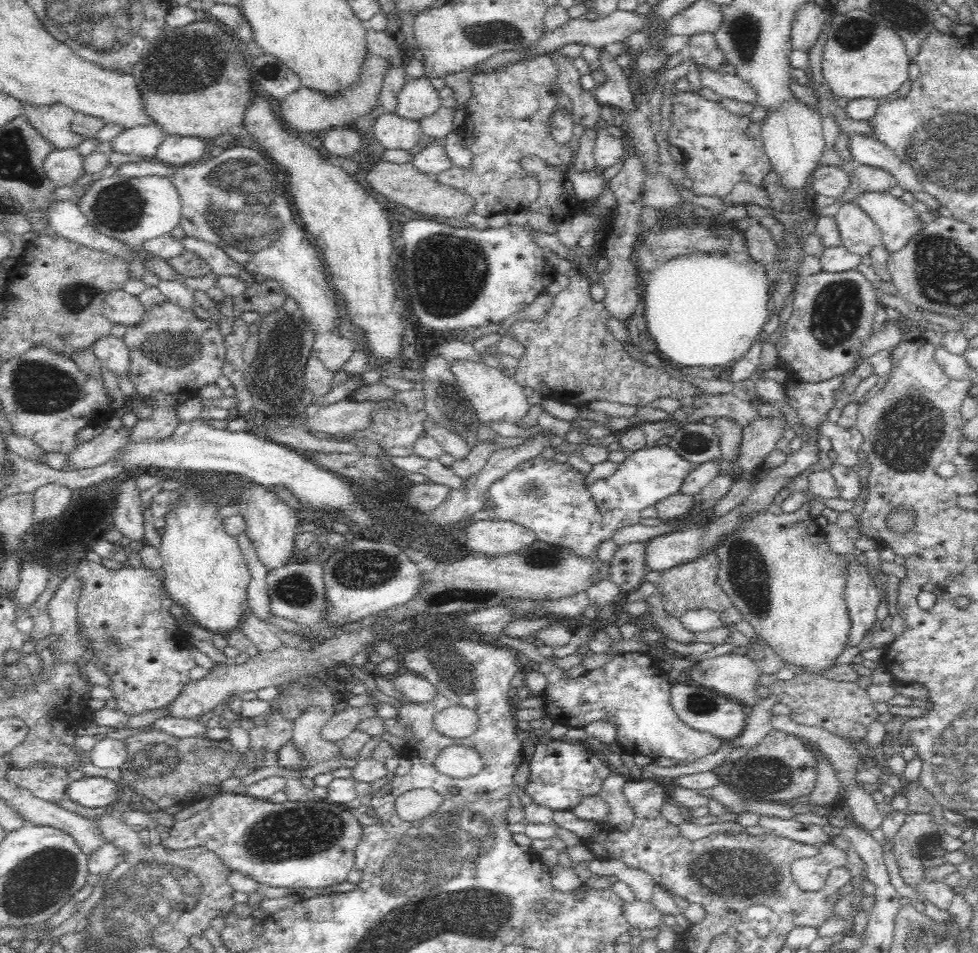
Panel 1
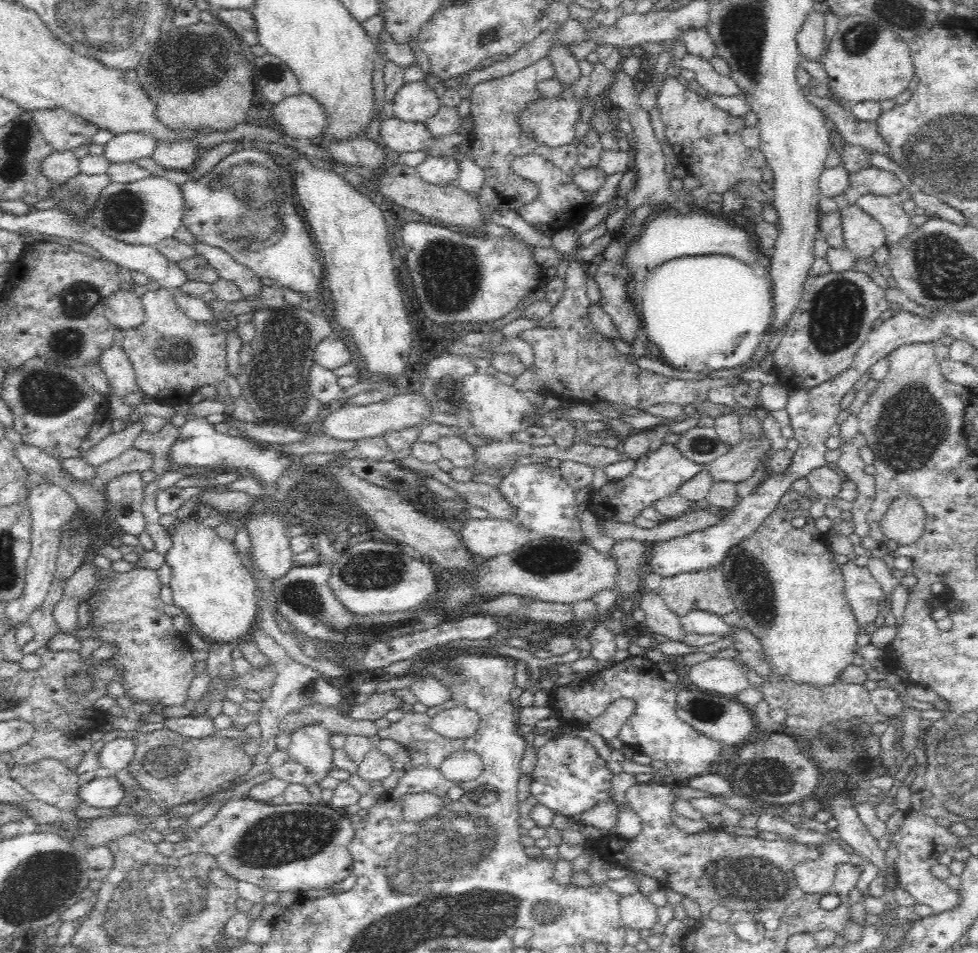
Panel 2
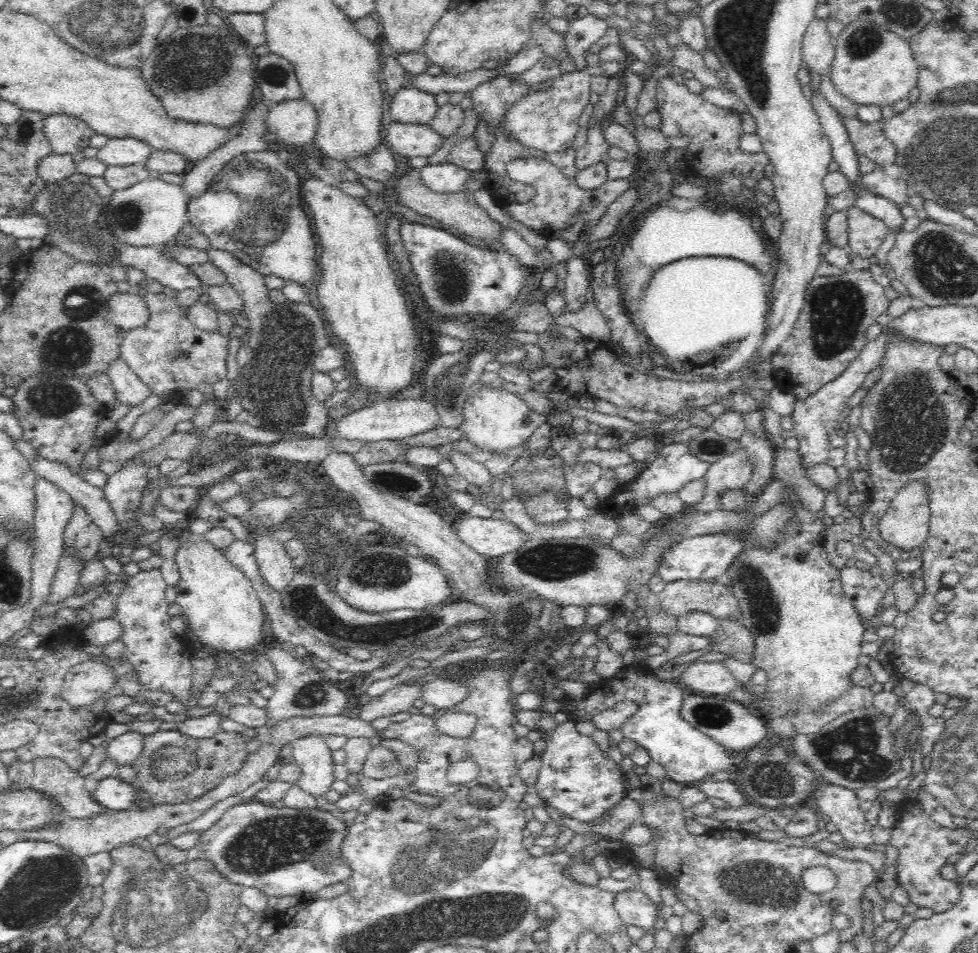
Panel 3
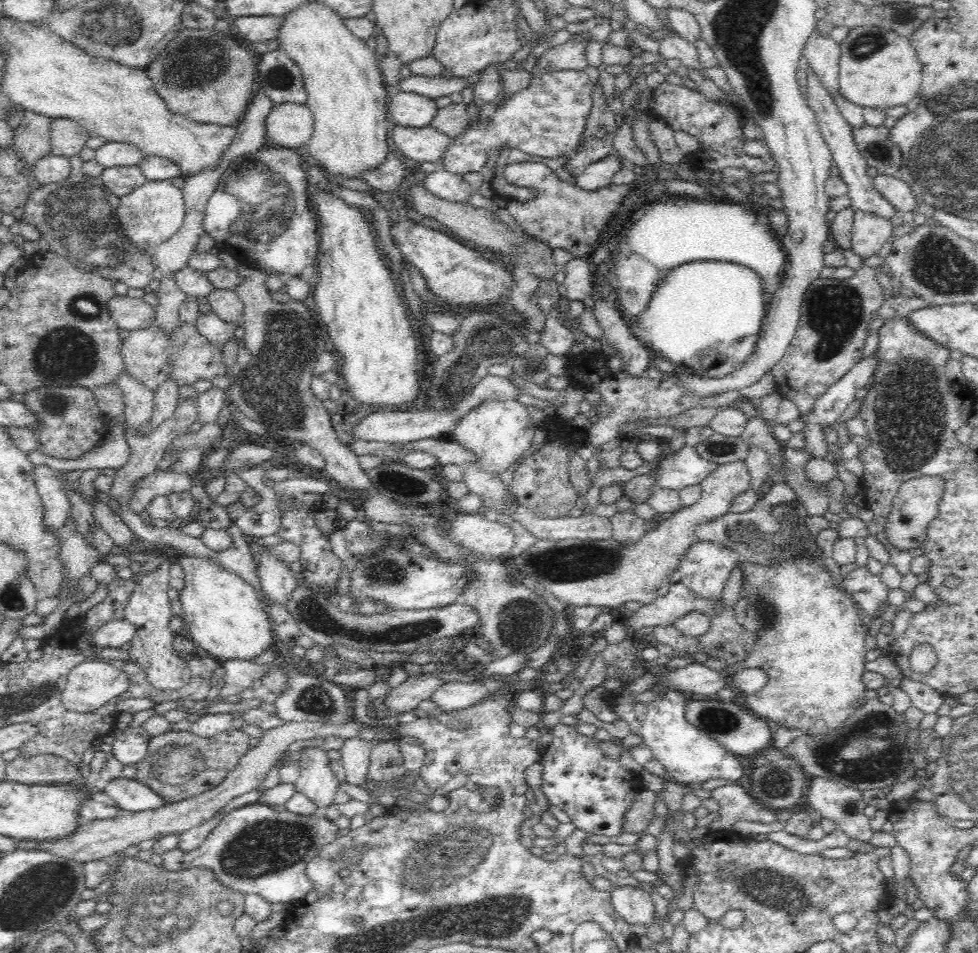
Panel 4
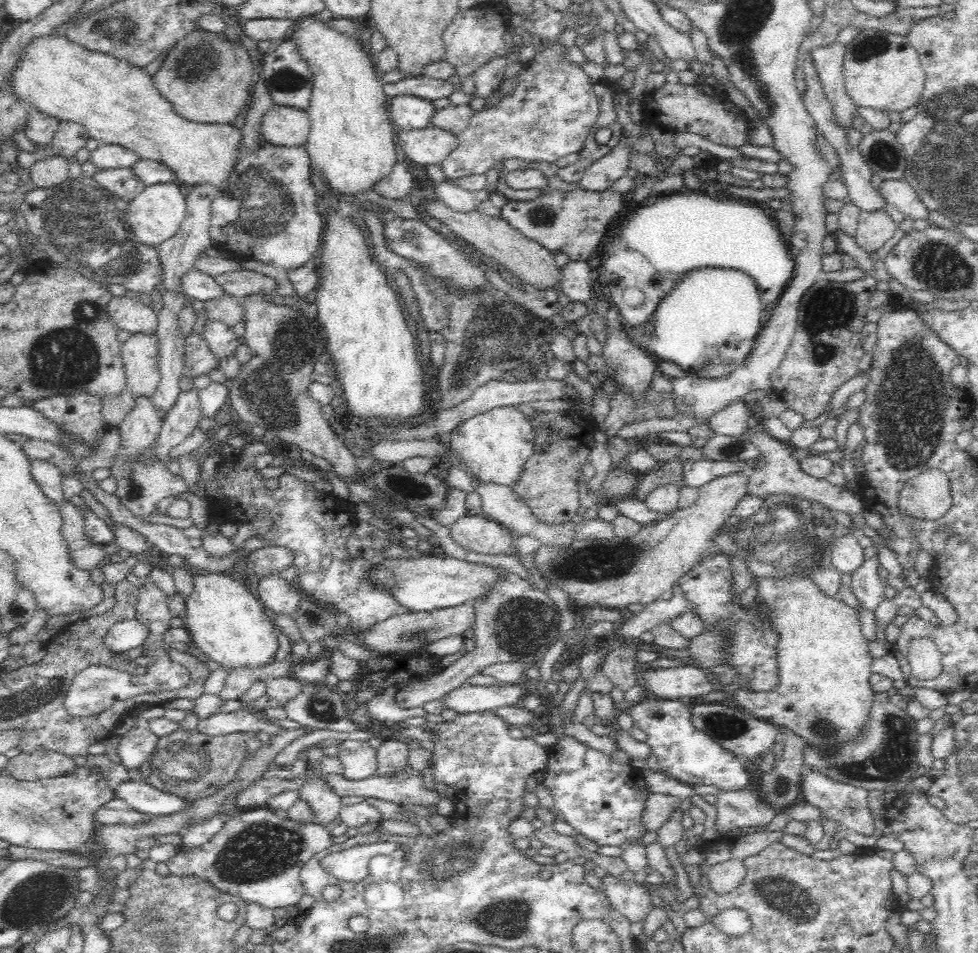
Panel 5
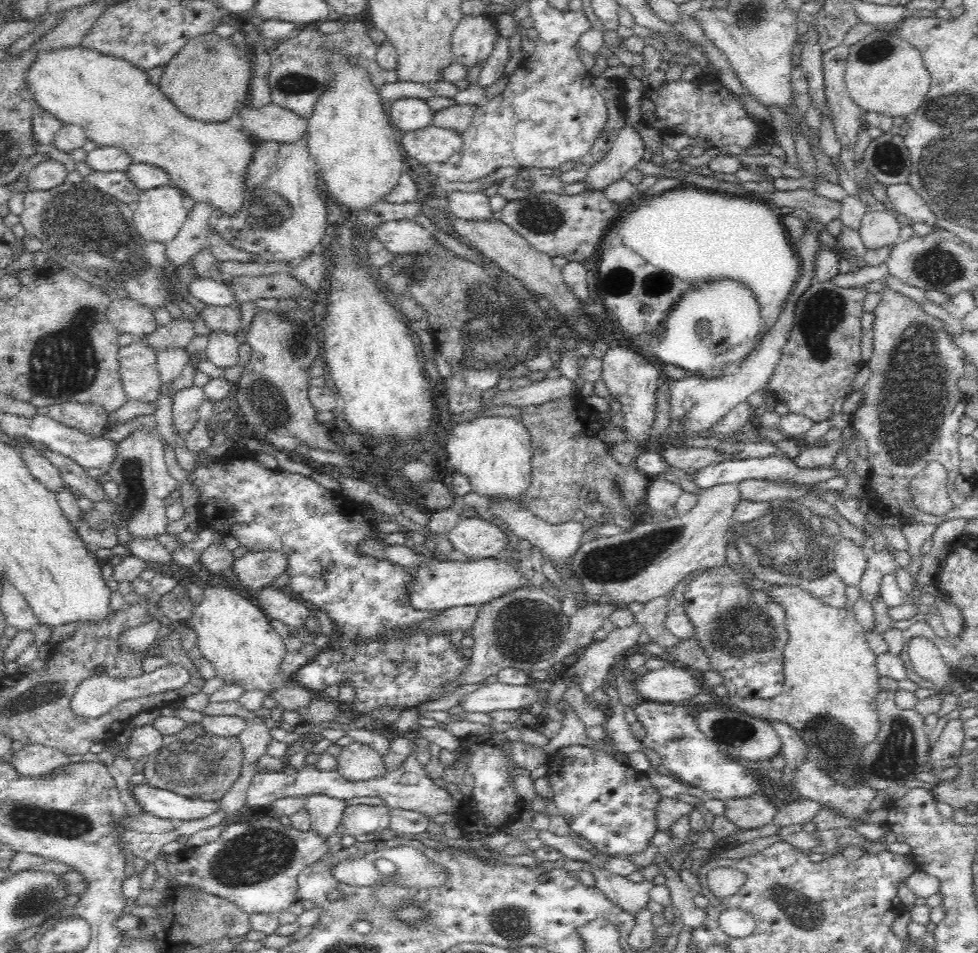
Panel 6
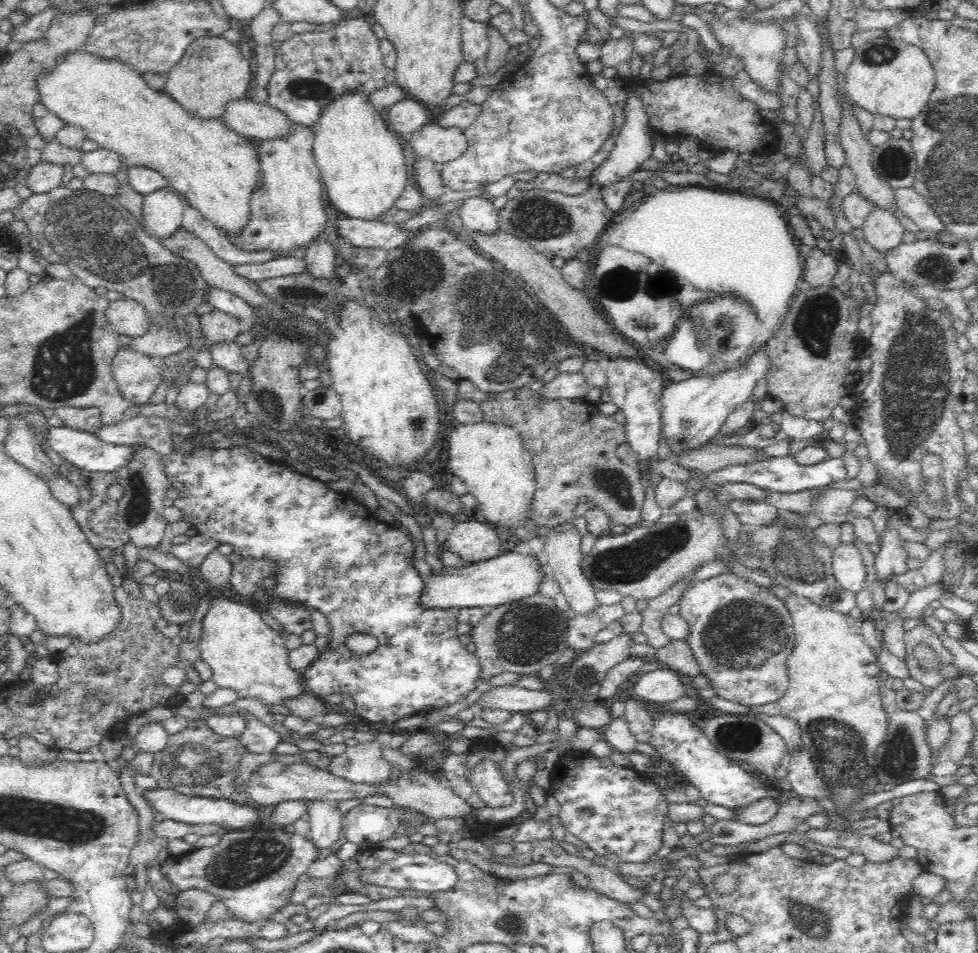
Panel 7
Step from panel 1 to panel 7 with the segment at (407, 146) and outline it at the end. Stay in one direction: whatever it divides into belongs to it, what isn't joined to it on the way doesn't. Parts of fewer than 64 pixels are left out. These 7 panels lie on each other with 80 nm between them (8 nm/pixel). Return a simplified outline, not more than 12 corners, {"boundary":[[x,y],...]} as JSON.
{"boundary":[[433,121],[409,136],[420,159],[446,164],[466,152],[459,128]]}

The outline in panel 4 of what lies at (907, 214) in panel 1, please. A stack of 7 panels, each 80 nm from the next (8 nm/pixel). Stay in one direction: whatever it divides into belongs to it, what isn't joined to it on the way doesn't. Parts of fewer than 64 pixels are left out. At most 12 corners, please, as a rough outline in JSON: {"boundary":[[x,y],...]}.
{"boundary":[[806,67],[808,105],[854,211],[898,213],[871,185],[868,164],[831,94]]}

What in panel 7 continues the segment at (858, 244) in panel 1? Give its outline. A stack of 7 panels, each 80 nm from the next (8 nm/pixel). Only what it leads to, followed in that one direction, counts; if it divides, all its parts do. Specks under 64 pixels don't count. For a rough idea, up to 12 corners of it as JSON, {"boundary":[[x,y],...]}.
{"boundary":[[872,208],[864,240],[883,254],[902,242],[904,229],[888,209]]}

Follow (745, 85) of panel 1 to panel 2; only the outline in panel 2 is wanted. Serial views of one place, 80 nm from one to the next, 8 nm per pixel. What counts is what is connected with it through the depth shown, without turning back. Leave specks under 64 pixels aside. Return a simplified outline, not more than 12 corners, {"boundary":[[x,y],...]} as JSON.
{"boundary":[[690,53],[677,66],[695,72],[709,95],[744,98],[730,75]]}

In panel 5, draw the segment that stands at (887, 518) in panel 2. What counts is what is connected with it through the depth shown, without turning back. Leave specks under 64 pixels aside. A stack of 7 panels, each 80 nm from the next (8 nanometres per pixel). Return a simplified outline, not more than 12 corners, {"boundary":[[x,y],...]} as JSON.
{"boundary":[[924,470],[905,482],[897,511],[936,520],[952,505],[948,476]]}

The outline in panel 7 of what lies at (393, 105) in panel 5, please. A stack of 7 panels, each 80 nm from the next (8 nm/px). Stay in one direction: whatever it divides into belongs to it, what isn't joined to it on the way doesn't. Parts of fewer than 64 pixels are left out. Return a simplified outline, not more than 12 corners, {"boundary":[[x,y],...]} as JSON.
{"boundary":[[409,98],[385,110],[390,129],[407,137],[433,121]]}

